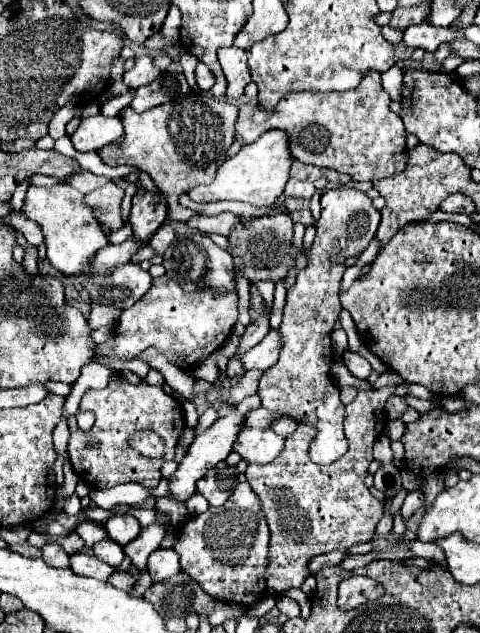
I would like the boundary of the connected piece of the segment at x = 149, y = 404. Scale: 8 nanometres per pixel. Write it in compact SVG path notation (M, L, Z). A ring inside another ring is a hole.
M113 372L111 378L115 378L115 380L111 380L107 384L107 388L87 390L79 404L81 412L91 410L97 416L97 420L89 432L83 432L77 428L75 416L67 418L69 432L71 432L69 458L73 464L73 470L91 488L113 488L113 486L125 484L125 482L137 482L145 488L155 488L161 480L159 468L163 466L163 462L173 460L175 444L179 442L179 436L183 434L183 428L185 428L183 410L173 396L163 392L161 386L149 386L147 382L139 382L137 386L133 386L127 380L121 380L123 376L119 372ZM139 430L159 432L159 436L165 440L165 446L167 446L163 458L159 458L159 460L145 458L127 444L127 438L131 436L131 432L135 434ZM89 442L99 442L99 444L89 446Z

